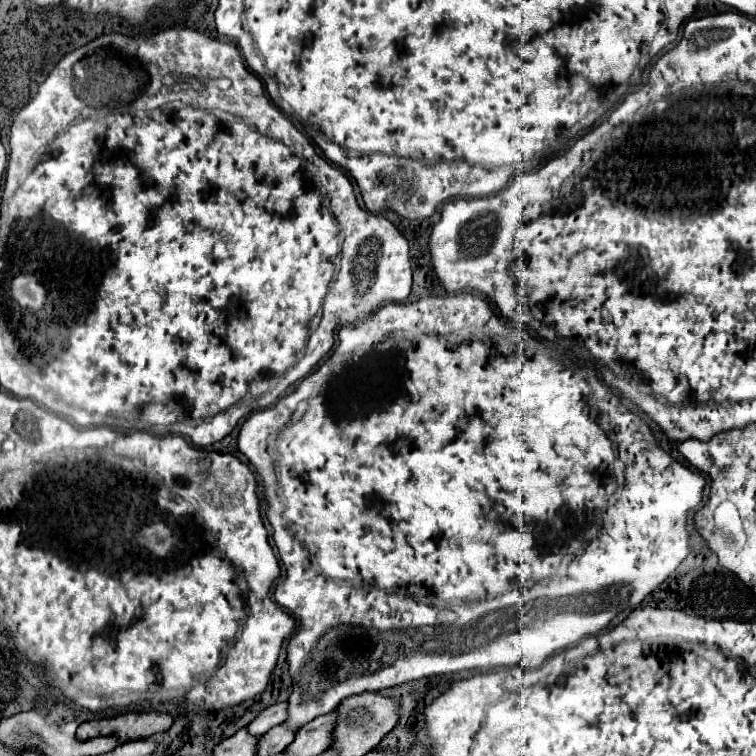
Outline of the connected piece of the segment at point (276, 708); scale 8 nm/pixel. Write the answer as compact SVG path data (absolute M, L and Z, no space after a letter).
M278 702L274 706L268 706L266 710L262 710L250 724L248 724L248 732L252 732L254 736L266 734L270 728L286 722L288 716L288 702Z

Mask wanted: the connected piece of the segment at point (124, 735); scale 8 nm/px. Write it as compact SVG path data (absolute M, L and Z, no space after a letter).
M130 712L116 718L92 720L80 724L76 736L80 740L96 738L96 736L118 736L122 740L138 740L148 738L152 734L164 734L172 726L174 718L164 712Z

